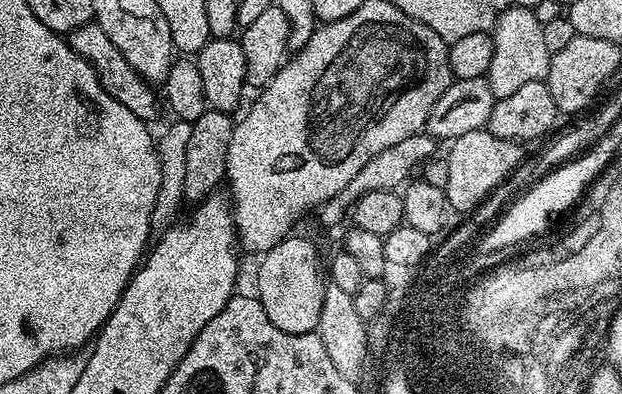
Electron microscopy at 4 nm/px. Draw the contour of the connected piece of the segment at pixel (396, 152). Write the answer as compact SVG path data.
M424 130L417 134L409 134L409 138L405 138L402 142L396 142L393 146L388 146L386 150L381 150L381 154L376 154L370 162L365 162L365 167L349 181L349 186L345 186L345 190L333 194L333 198L329 198L324 204L319 205L317 214L320 214L320 222L325 227L331 228L334 224L341 223L346 216L348 219L356 202L373 190L393 192L402 189L423 164L436 155L435 147L437 147L435 137Z

